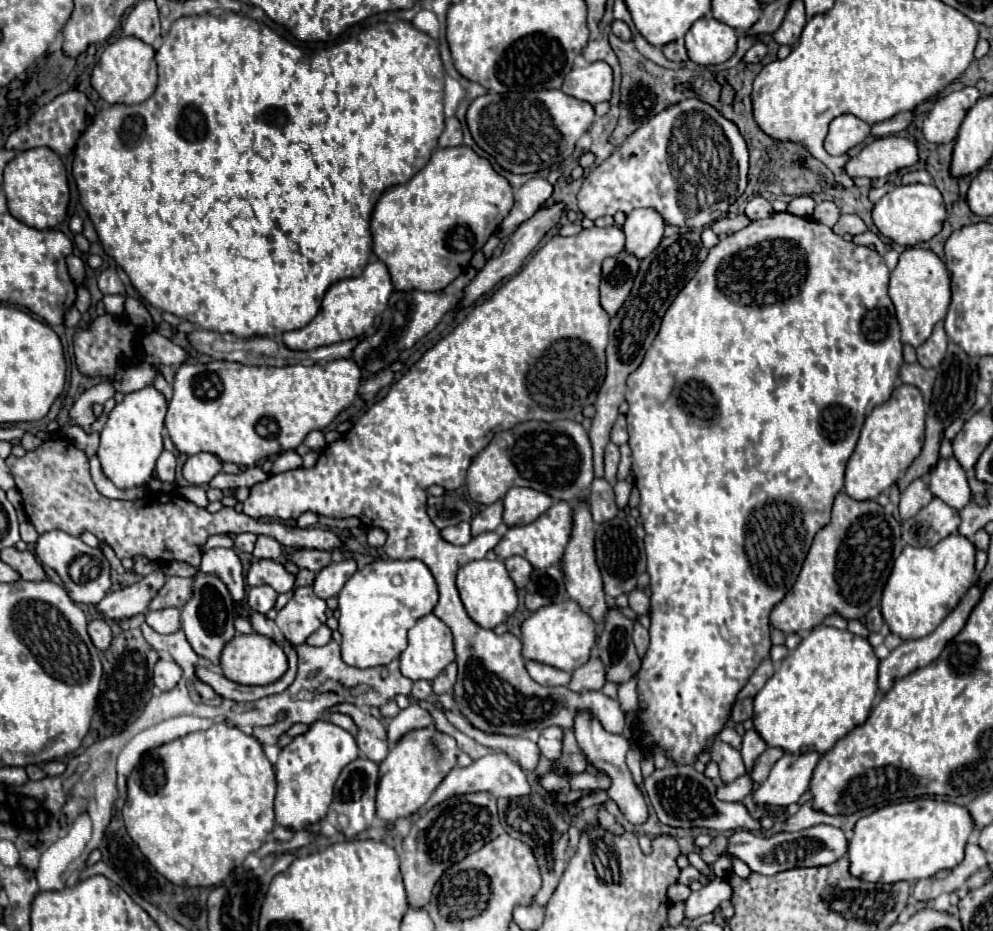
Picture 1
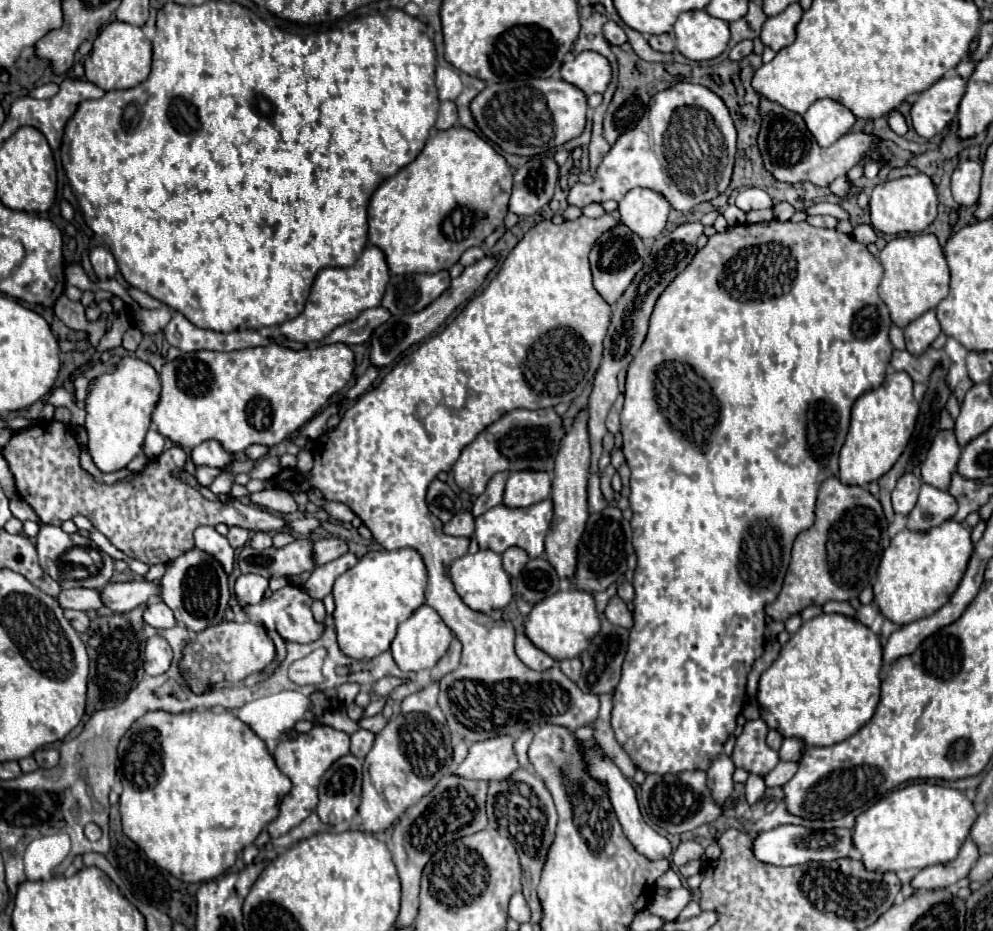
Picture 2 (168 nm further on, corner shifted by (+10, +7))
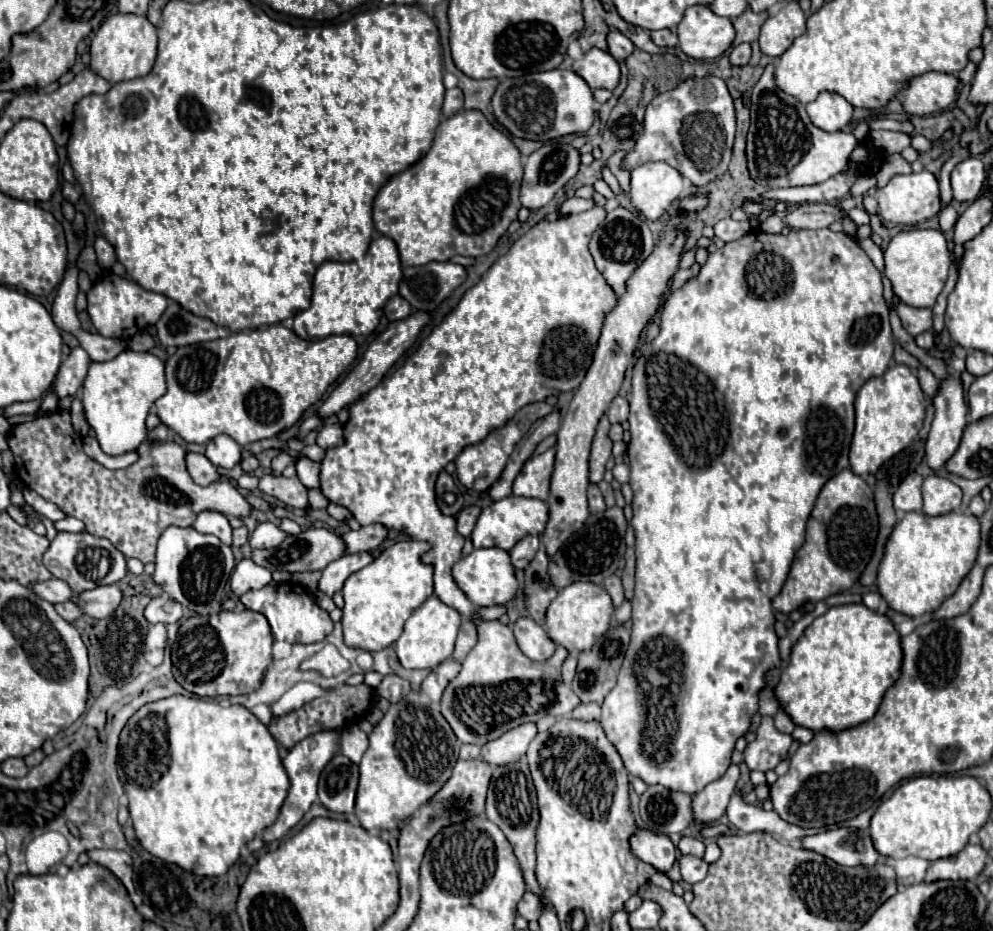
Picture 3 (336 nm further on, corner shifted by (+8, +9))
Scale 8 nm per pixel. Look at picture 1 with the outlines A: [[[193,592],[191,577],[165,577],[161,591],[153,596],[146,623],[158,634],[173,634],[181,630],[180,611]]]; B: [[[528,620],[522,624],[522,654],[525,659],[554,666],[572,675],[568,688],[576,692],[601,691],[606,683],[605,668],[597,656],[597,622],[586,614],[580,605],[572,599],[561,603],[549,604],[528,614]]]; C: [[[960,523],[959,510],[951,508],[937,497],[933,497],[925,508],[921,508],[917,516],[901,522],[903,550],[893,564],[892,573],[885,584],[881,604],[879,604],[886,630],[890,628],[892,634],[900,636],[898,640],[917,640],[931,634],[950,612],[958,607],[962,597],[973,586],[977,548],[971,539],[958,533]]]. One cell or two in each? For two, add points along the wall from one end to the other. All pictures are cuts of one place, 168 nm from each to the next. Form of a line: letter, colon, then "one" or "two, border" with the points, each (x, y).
A: two, border (180, 609), (177, 607), (163, 607), (148, 611)
B: two, border (594, 651), (584, 663), (571, 674)
C: two, border (956, 531), (946, 535), (933, 546), (904, 544)

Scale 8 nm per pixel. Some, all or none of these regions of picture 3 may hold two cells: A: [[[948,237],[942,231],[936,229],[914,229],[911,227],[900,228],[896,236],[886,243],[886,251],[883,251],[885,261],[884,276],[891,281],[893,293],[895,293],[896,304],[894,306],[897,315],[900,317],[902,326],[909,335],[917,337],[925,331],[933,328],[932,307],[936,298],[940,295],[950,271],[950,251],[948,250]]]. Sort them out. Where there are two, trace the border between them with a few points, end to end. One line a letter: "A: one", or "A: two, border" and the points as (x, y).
A: two, border (896, 301), (905, 302), (912, 306), (931, 308)

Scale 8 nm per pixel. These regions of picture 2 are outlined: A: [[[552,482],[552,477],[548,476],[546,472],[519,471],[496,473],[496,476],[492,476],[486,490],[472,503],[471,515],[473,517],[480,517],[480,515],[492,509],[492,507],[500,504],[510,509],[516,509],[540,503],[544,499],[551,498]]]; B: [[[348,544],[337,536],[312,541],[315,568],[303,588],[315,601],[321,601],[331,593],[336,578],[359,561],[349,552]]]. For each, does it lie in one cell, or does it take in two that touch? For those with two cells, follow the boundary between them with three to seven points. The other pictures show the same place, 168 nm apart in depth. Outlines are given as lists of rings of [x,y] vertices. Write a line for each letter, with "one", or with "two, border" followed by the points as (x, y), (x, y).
A: two, border (510, 473), (502, 488), (502, 503)
B: two, border (348, 552), (331, 560), (315, 566)

